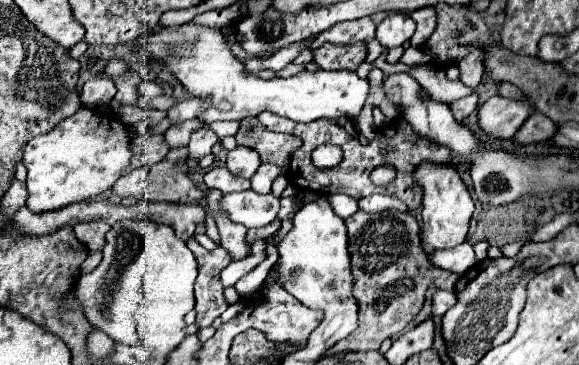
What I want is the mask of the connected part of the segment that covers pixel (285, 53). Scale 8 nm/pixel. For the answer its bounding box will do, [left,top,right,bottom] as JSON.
[271,44,303,72]

